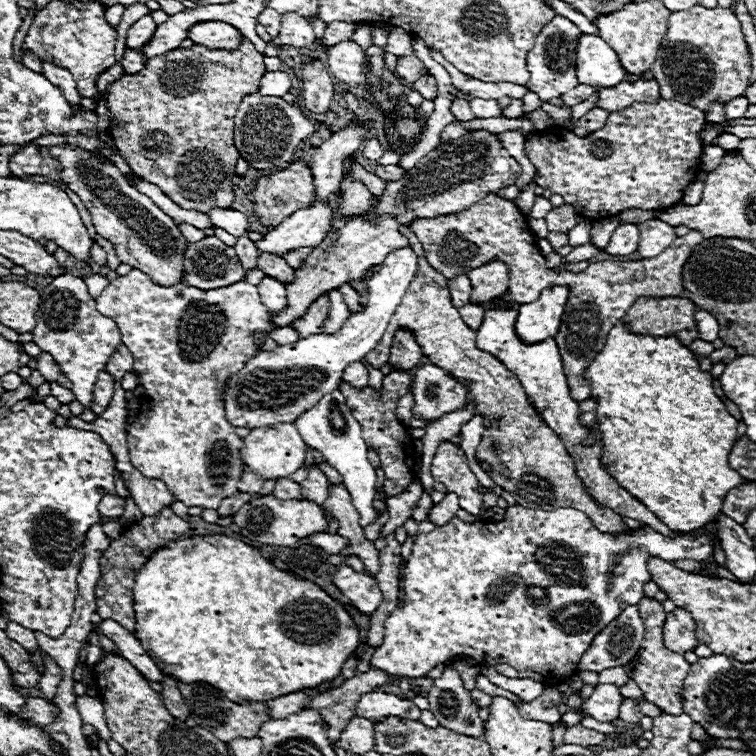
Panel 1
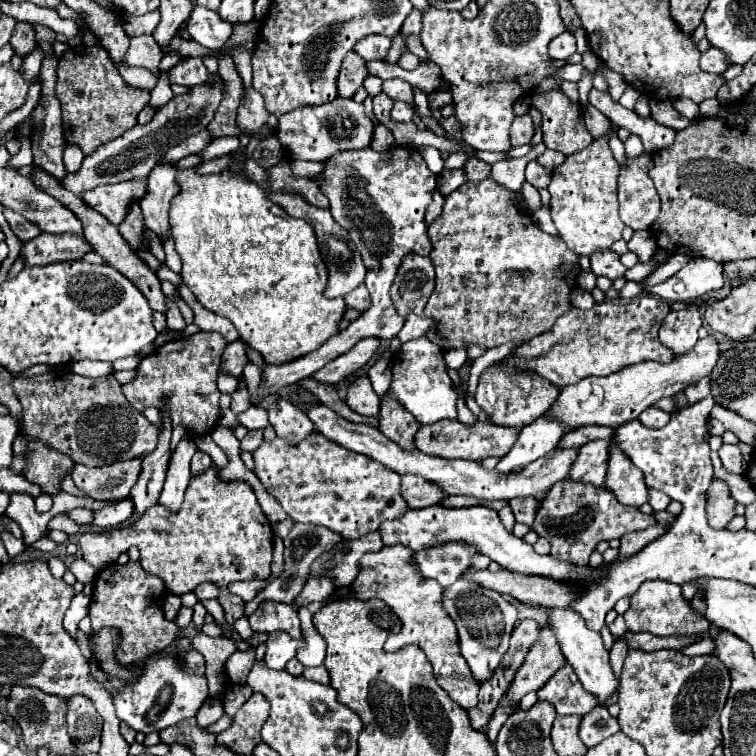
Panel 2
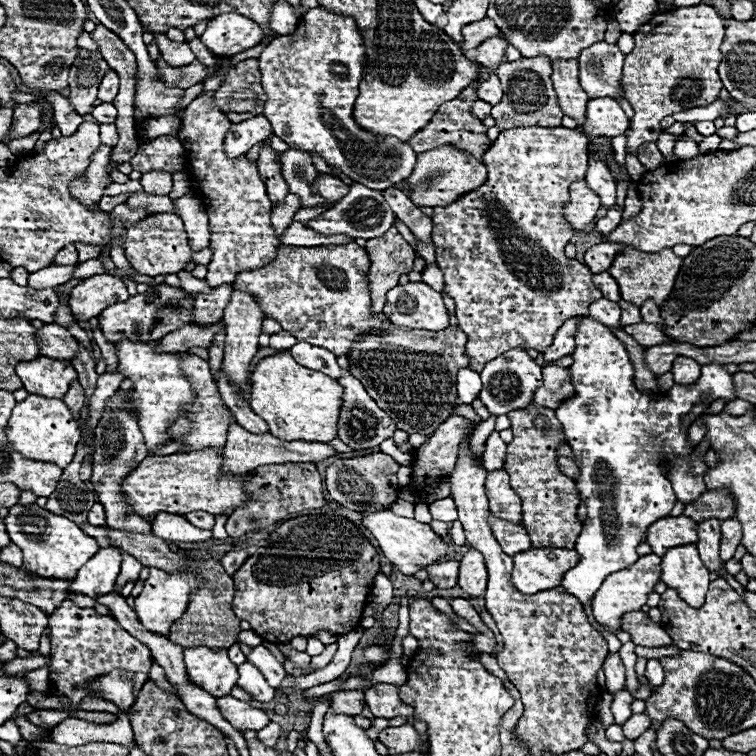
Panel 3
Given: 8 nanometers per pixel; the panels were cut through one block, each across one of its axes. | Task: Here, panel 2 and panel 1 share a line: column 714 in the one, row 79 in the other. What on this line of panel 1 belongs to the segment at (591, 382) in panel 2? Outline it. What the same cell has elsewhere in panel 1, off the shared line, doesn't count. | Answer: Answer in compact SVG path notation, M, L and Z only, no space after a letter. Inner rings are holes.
M342 42L342 44L336 44L334 48L328 48L326 64L334 78L338 78L346 84L352 84L352 86L364 84L362 68L366 66L366 56L358 44Z

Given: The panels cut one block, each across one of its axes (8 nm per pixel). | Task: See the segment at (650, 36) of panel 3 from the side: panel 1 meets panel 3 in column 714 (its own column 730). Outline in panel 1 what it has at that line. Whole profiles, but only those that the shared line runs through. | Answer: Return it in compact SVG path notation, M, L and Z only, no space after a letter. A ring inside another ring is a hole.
M702 6L674 12L658 48L652 74L660 84L662 98L694 104L702 110L712 100L730 102L736 96L744 96L750 78L750 54L736 14L726 8Z

